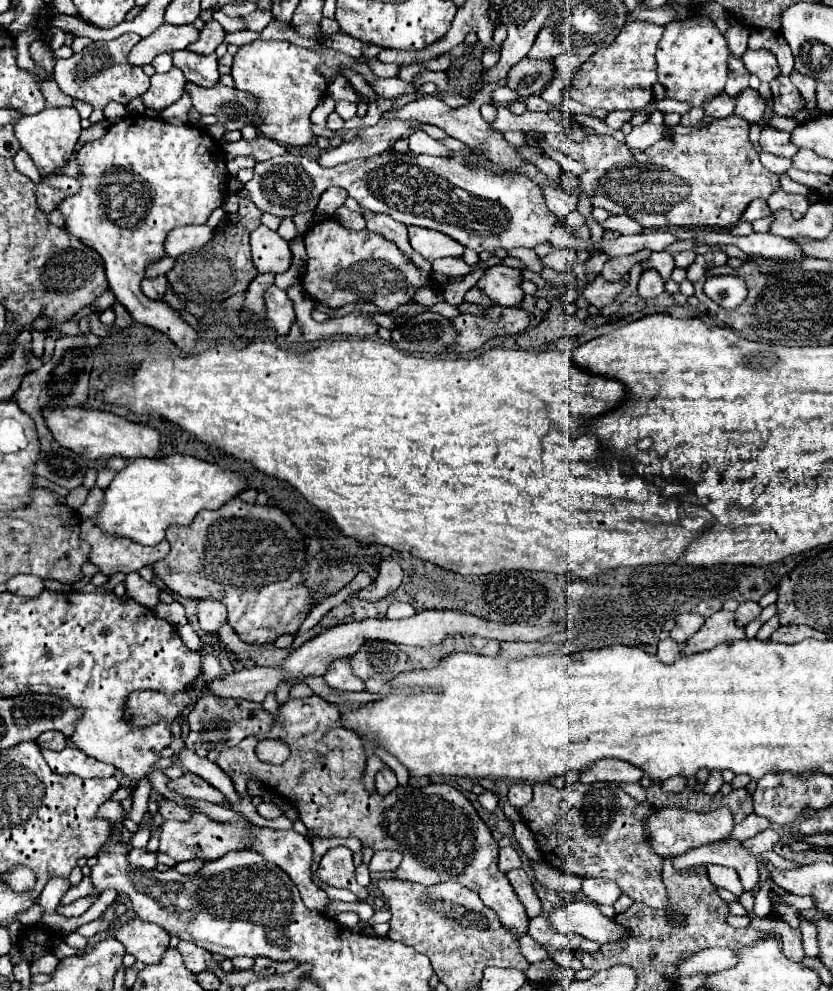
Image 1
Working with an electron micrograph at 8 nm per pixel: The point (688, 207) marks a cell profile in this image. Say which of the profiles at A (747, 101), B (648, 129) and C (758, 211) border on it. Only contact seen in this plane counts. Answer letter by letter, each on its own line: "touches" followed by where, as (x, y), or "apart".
A: touches (742, 118)
B: touches (648, 148)
C: touches (749, 203)

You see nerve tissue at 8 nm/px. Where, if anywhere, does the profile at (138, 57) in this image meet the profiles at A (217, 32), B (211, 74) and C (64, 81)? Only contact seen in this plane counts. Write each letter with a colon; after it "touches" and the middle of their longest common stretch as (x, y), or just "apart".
A: touches (194, 41)
B: touches (178, 49)
C: touches (128, 54)

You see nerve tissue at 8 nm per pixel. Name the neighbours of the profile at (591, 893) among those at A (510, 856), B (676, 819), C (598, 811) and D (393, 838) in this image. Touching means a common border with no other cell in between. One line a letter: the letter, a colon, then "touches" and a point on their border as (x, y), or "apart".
A: apart
B: apart
C: touches (606, 879)
D: apart

